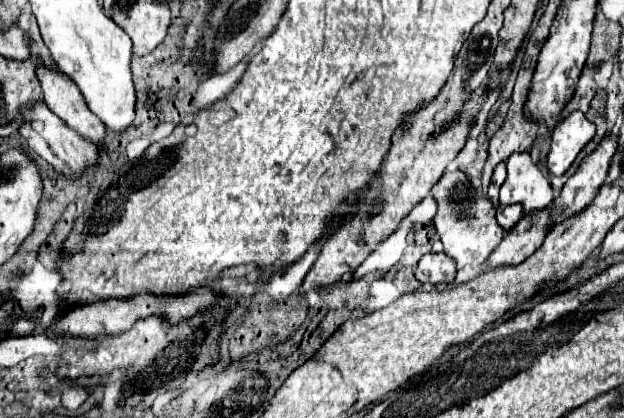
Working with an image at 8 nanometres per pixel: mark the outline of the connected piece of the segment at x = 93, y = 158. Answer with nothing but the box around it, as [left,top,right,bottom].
[20,101,98,179]

